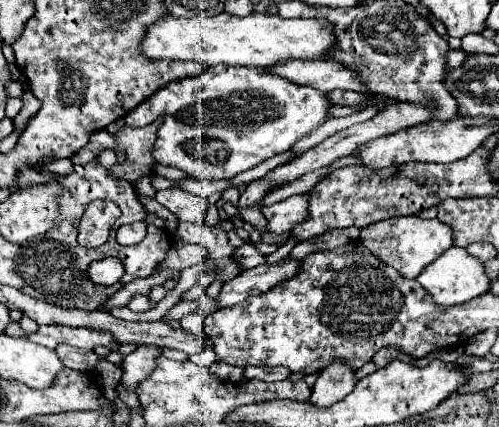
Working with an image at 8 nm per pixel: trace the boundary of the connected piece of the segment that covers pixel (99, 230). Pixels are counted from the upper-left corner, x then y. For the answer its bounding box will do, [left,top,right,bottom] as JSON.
[78,200,120,248]

